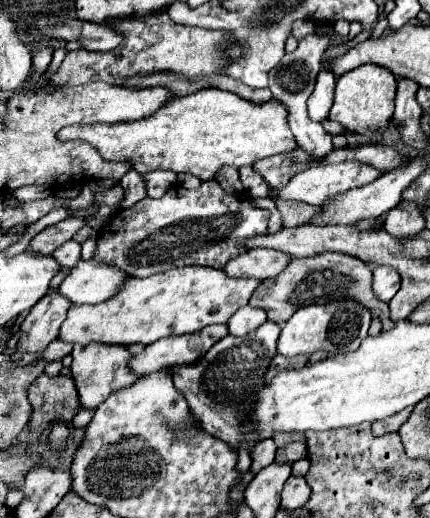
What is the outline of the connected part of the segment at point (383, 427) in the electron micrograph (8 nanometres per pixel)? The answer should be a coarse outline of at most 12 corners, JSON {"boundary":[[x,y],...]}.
{"boundary":[[414,406],[396,412],[396,416],[372,424],[374,434],[398,432]]}

